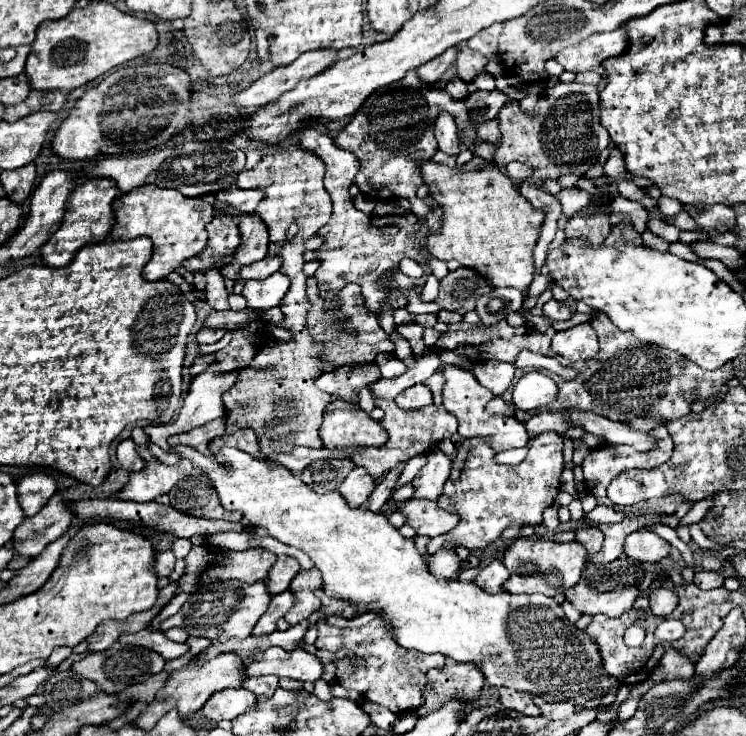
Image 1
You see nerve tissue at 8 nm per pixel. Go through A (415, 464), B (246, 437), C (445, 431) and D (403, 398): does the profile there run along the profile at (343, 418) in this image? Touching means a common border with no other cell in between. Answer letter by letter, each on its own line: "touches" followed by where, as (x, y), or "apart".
A: apart
B: apart
C: touches (380, 445)
D: apart

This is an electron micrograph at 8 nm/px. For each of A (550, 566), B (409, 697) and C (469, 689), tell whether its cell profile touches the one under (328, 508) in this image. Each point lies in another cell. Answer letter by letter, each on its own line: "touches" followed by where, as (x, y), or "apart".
A: touches (511, 593)
B: touches (406, 647)
C: touches (469, 661)

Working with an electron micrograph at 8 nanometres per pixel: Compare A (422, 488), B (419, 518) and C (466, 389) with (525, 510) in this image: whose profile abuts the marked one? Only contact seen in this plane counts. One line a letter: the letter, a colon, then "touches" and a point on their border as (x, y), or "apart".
A: touches (446, 481)
B: touches (450, 513)
C: touches (483, 436)

